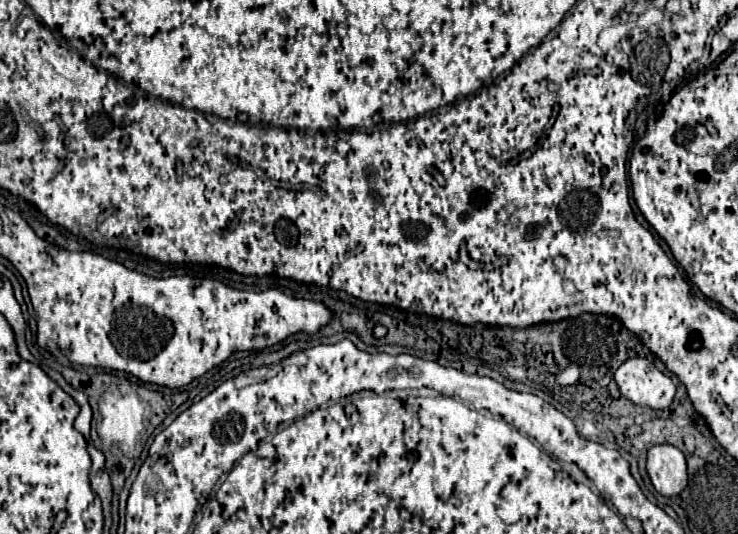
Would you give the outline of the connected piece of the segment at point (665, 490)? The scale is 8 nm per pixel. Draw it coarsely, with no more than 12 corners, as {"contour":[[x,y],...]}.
{"contour":[[653,446],[647,472],[661,496],[687,486],[687,460],[675,446]]}

